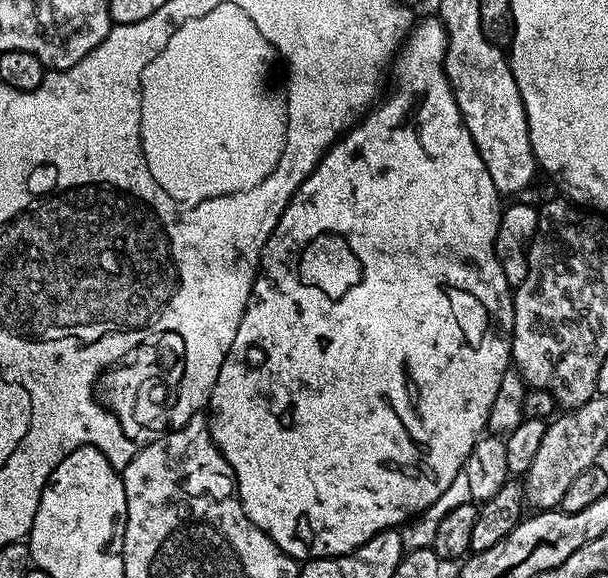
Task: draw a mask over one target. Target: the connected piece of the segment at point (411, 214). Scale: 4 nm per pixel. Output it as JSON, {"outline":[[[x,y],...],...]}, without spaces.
{"outline":[[[432,18],[432,20],[423,20],[420,24],[418,21],[408,32],[406,40],[403,41],[393,60],[393,68],[395,64],[395,93],[387,101],[384,99],[378,106],[372,107],[358,123],[348,128],[331,145],[331,149],[323,155],[321,162],[305,178],[305,182],[299,184],[295,196],[285,206],[274,234],[267,239],[267,244],[263,247],[263,257],[259,260],[259,271],[251,287],[251,297],[243,311],[241,326],[237,326],[237,338],[233,338],[233,346],[229,346],[229,354],[225,358],[225,362],[221,362],[221,374],[217,374],[217,382],[213,386],[209,405],[211,437],[215,445],[219,447],[219,453],[225,458],[225,462],[229,462],[231,472],[235,476],[235,491],[239,493],[241,506],[250,520],[284,554],[293,557],[297,562],[320,560],[322,556],[343,556],[346,552],[351,552],[355,548],[360,548],[365,542],[369,542],[376,532],[398,529],[418,516],[420,512],[424,512],[429,506],[433,506],[433,502],[437,502],[437,498],[441,498],[441,494],[445,494],[445,489],[453,482],[453,478],[457,478],[457,474],[462,472],[473,446],[478,442],[479,437],[484,435],[489,410],[493,410],[493,398],[497,398],[497,390],[501,390],[501,378],[508,372],[509,365],[512,363],[511,335],[515,317],[515,297],[513,286],[505,278],[505,270],[501,268],[501,262],[495,253],[501,194],[497,190],[497,186],[493,186],[493,178],[489,178],[489,170],[485,168],[485,162],[465,126],[463,115],[455,101],[455,93],[452,92],[451,83],[447,80],[447,71],[443,68],[443,60],[446,57],[447,30],[444,28],[442,20]]]}

